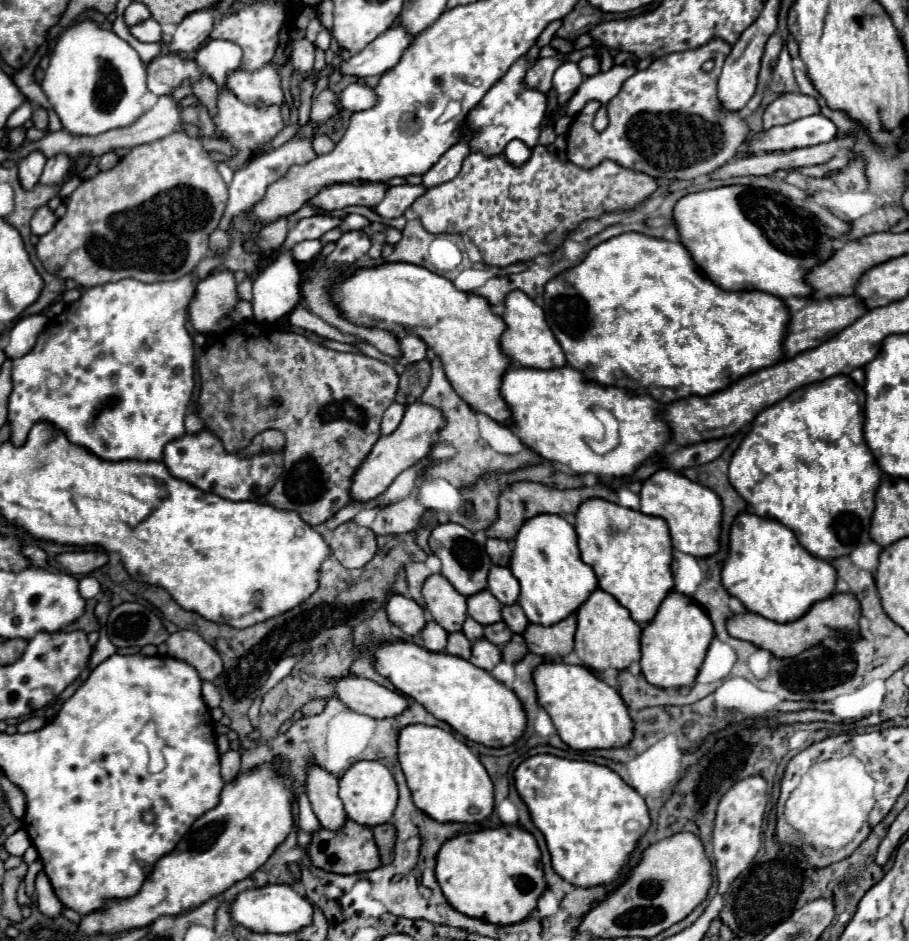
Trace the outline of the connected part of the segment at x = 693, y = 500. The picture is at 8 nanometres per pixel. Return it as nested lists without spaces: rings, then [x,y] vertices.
[[[660,468],[648,480],[642,482],[640,512],[664,518],[668,522],[674,550],[692,554],[696,558],[710,556],[718,550],[720,520],[722,520],[720,498],[710,488],[692,482],[670,468]]]

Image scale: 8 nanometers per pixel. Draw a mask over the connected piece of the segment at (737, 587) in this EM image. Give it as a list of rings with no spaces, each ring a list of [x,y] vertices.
[[[740,512],[730,528],[730,554],[722,564],[722,586],[728,594],[740,598],[746,610],[756,612],[768,620],[792,622],[798,620],[816,600],[824,600],[836,592],[836,570],[828,560],[812,556],[800,542],[794,532],[772,518],[760,518],[750,512]]]

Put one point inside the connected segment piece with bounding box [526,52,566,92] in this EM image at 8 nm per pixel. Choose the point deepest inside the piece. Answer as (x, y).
(540, 76)

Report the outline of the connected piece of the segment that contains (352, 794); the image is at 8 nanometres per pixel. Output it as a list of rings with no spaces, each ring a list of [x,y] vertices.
[[[360,760],[354,762],[338,780],[338,796],[344,804],[346,816],[362,826],[376,826],[384,824],[392,818],[396,800],[398,800],[398,788],[394,782],[392,772],[380,764],[378,760]]]

